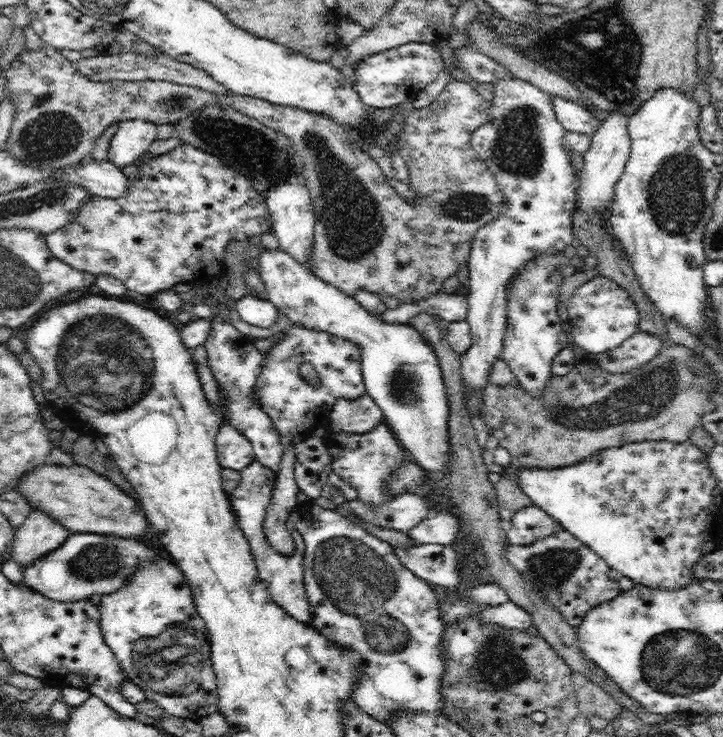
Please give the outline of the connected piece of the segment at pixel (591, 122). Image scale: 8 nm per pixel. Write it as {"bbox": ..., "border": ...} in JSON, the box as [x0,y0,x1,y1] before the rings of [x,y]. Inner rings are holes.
{"bbox":[550,95,601,137],"border":[[[550,95],[553,110],[556,112],[560,125],[568,132],[586,134],[588,137],[596,135],[601,121],[587,111],[587,104],[573,102],[568,99]]]}

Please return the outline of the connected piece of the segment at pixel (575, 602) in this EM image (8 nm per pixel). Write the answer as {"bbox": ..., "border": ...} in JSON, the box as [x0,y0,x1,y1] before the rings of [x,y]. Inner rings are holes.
{"bbox":[506,529,621,628],"border":[[[566,529],[556,530],[551,536],[527,546],[509,545],[506,560],[520,572],[532,590],[539,592],[542,599],[558,609],[568,625],[575,628],[584,622],[584,616],[592,608],[612,602],[621,593],[619,582],[608,578],[605,560]]]}

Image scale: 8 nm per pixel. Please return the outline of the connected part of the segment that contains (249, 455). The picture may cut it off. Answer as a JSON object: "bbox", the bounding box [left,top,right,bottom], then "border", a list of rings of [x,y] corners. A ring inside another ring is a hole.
{"bbox":[215,423,254,471],"border":[[[224,423],[215,438],[217,459],[222,469],[241,471],[254,462],[252,443],[232,423]]]}

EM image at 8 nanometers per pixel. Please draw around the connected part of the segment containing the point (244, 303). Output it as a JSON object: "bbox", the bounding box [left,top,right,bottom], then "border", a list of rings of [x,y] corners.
{"bbox":[233,294,279,328],"border":[[[250,294],[234,301],[233,308],[248,324],[270,328],[278,320],[279,310],[268,300]]]}

